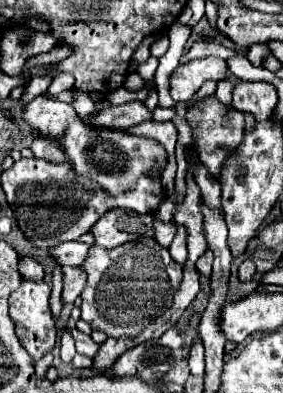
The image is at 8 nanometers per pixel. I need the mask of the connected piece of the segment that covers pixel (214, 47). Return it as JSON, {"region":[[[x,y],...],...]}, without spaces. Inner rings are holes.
{"region":[[[199,41],[195,43],[189,53],[185,53],[181,57],[181,63],[187,63],[187,61],[193,61],[193,59],[203,59],[203,57],[219,57],[219,59],[229,59],[233,55],[245,55],[245,51],[237,51],[237,49],[227,49],[219,43],[213,43],[213,41]]]}

